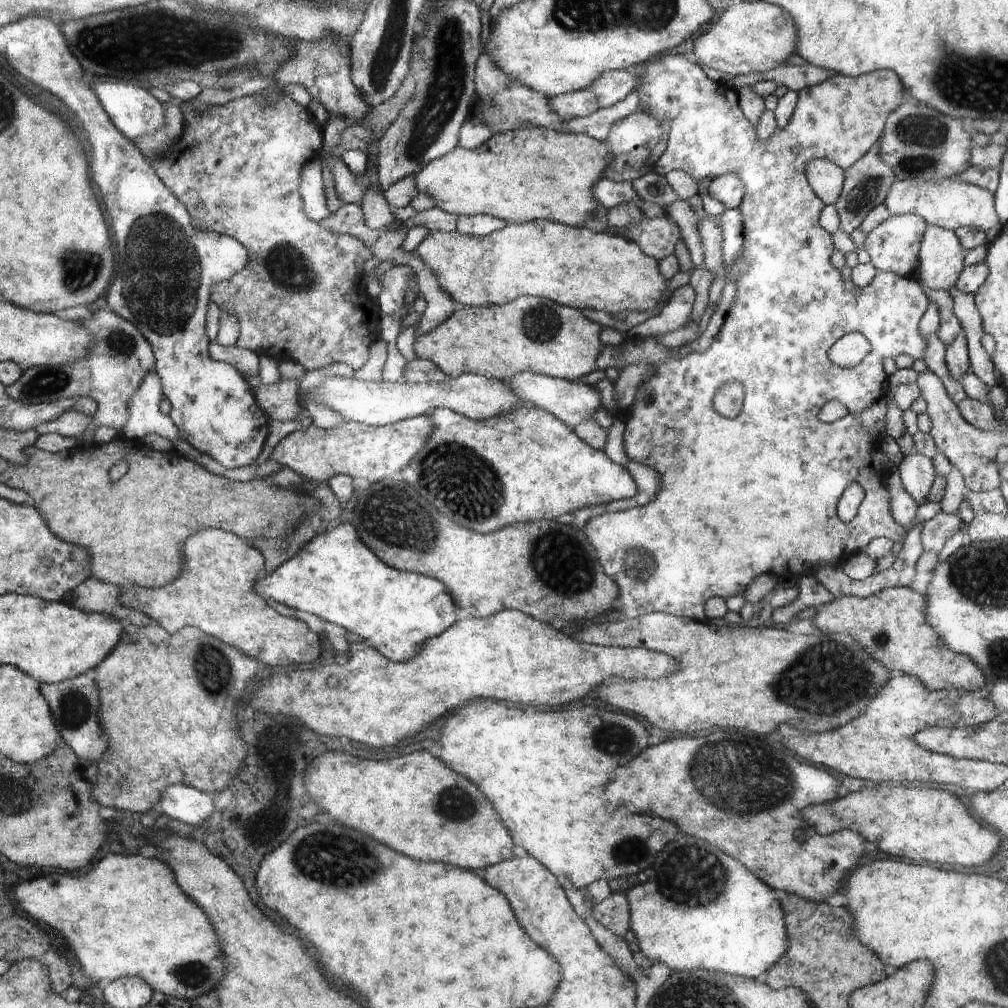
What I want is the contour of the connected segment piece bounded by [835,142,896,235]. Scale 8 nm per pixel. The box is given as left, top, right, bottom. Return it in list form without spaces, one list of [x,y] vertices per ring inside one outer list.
[[[876,142],[870,152],[859,158],[850,169],[845,170],[842,191],[835,203],[839,216],[839,229],[849,235],[858,229],[872,209],[884,204],[895,181],[895,172],[883,160],[879,142]]]

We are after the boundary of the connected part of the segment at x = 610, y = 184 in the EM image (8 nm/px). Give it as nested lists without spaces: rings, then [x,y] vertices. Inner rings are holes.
[[[605,176],[596,184],[594,191],[599,204],[606,210],[624,203],[634,203],[640,206],[642,202],[631,182],[617,183]]]

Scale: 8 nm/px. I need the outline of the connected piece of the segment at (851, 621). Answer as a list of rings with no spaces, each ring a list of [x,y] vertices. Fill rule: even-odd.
[[[910,587],[892,589],[885,588],[867,597],[855,597],[854,595],[849,597],[838,597],[837,599],[833,599],[832,602],[822,605],[816,609],[817,612],[812,621],[822,633],[840,633],[843,635],[850,635],[853,639],[856,639],[856,642],[861,644],[862,649],[866,650],[868,654],[871,654],[872,658],[881,662],[881,665],[884,665],[889,671],[918,677],[928,690],[939,691],[942,689],[962,689],[963,691],[970,692],[971,690],[976,690],[976,688],[986,687],[986,675],[983,673],[981,668],[968,655],[950,650],[947,647],[947,644],[943,641],[943,638],[932,628],[931,623],[927,621],[927,596],[923,593],[914,591]]]

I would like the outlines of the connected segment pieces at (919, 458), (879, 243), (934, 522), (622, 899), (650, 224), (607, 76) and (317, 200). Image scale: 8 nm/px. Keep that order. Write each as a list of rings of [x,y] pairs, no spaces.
[[[920,453],[903,456],[897,469],[908,494],[918,505],[924,504],[937,477],[930,458]]]
[[[890,215],[866,235],[862,247],[871,256],[870,262],[878,271],[890,271],[903,279],[916,277],[916,262],[919,262],[919,249],[922,248],[927,226],[927,222],[920,215]]]
[[[940,512],[925,522],[921,534],[921,542],[925,551],[934,551],[936,554],[942,550],[946,540],[960,530],[962,520],[960,517],[946,512]]]
[[[613,891],[610,895],[598,903],[595,901],[593,915],[598,922],[606,925],[621,937],[626,937],[631,928],[631,909],[627,901],[627,895]]]
[[[653,213],[650,218],[644,215],[639,223],[636,225],[630,225],[626,231],[618,234],[626,236],[626,238],[634,239],[634,242],[639,243],[642,249],[657,261],[674,253],[679,242],[682,241],[682,235],[678,224],[672,221],[670,217],[658,217],[655,213]]]
[[[605,70],[590,86],[600,107],[611,107],[635,92],[640,84],[639,72]]]
[[[317,159],[317,162],[308,165],[302,174],[303,211],[314,222],[323,221],[332,214],[327,205],[321,167],[322,164]]]

